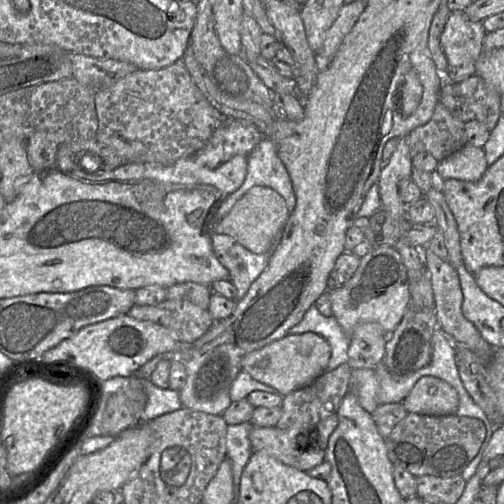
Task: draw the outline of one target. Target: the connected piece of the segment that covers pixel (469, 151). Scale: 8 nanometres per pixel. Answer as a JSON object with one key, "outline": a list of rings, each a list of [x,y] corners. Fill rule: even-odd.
{"outline":[[[465,145],[441,160],[436,171],[444,179],[457,179],[467,182],[478,181],[488,168],[482,147]]]}

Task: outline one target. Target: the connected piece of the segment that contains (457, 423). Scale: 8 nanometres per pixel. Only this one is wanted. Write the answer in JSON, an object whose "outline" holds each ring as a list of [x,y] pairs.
{"outline":[[[407,413],[385,439],[388,457],[416,478],[435,476],[447,478],[460,475],[478,454],[485,439],[484,423],[476,418],[458,416],[428,416]]]}

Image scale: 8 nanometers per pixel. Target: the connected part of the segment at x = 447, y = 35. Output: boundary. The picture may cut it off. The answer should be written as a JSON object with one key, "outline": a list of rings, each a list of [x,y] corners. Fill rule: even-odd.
{"outline":[[[451,11],[441,33],[441,47],[447,59],[447,68],[443,73],[445,80],[460,82],[475,75],[475,64],[483,53],[483,40],[486,31],[482,21],[470,20],[465,11]]]}

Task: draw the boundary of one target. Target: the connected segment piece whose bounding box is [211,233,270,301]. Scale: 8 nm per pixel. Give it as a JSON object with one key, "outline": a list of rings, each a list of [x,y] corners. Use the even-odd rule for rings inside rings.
{"outline":[[[220,233],[211,234],[211,242],[216,258],[230,273],[229,280],[237,290],[238,301],[265,270],[270,253],[254,254],[232,237]]]}

